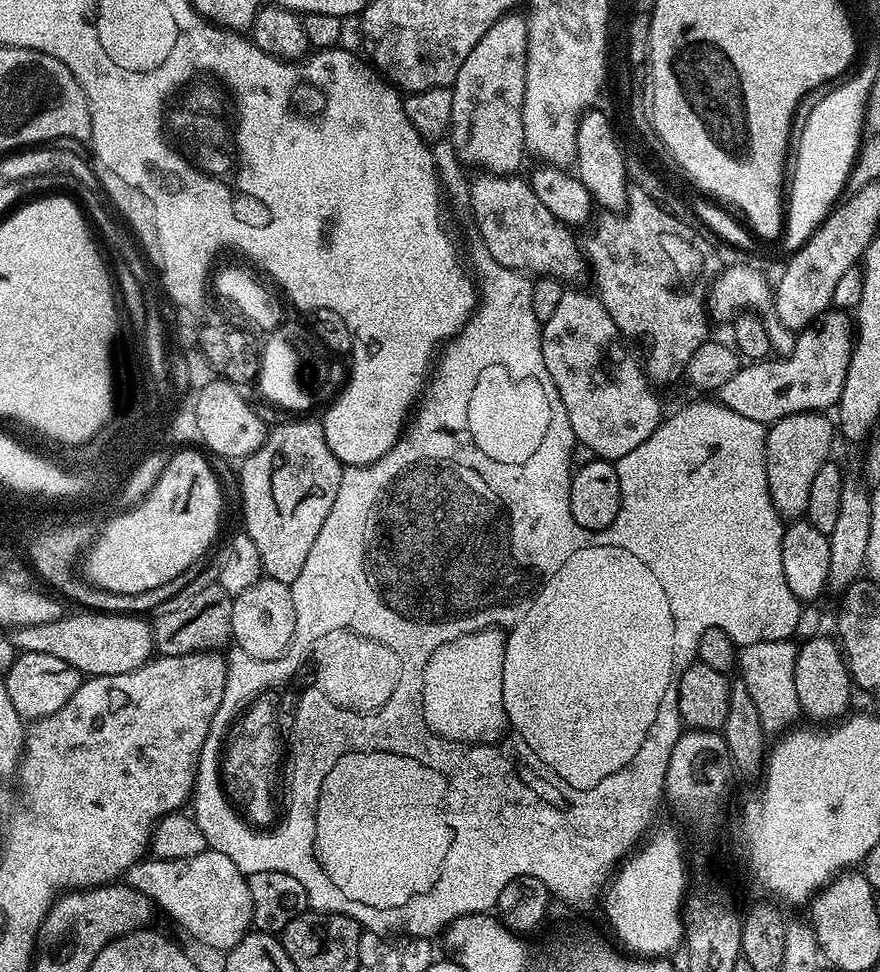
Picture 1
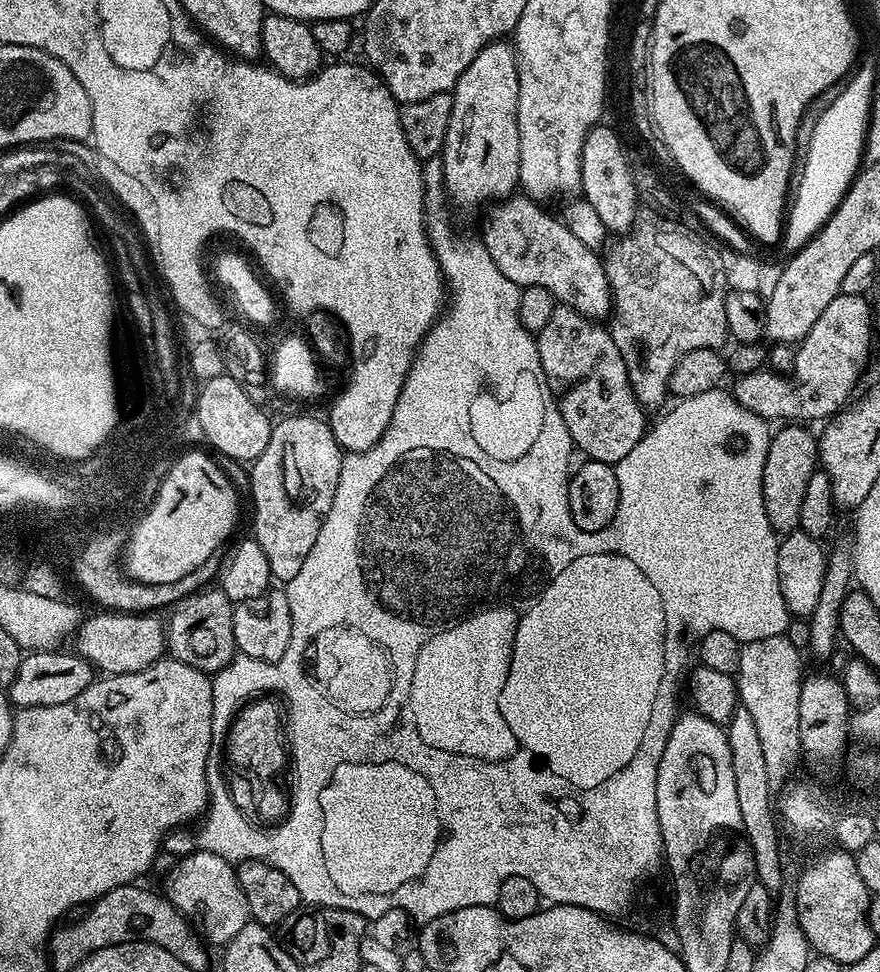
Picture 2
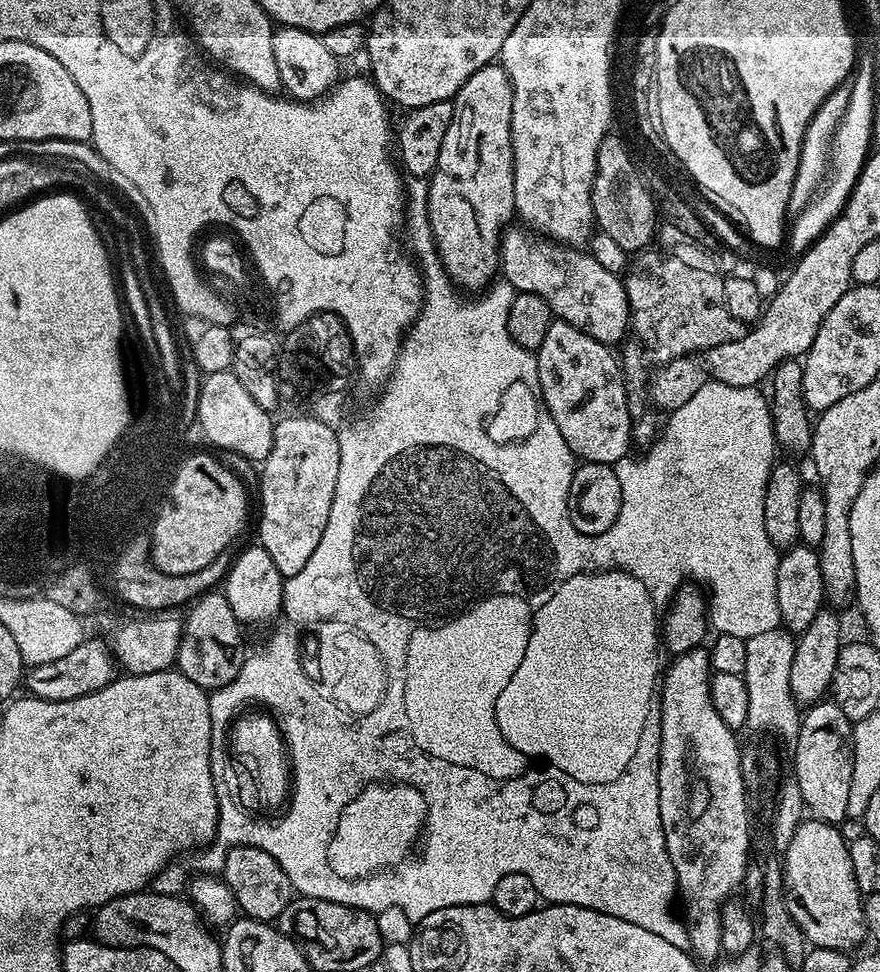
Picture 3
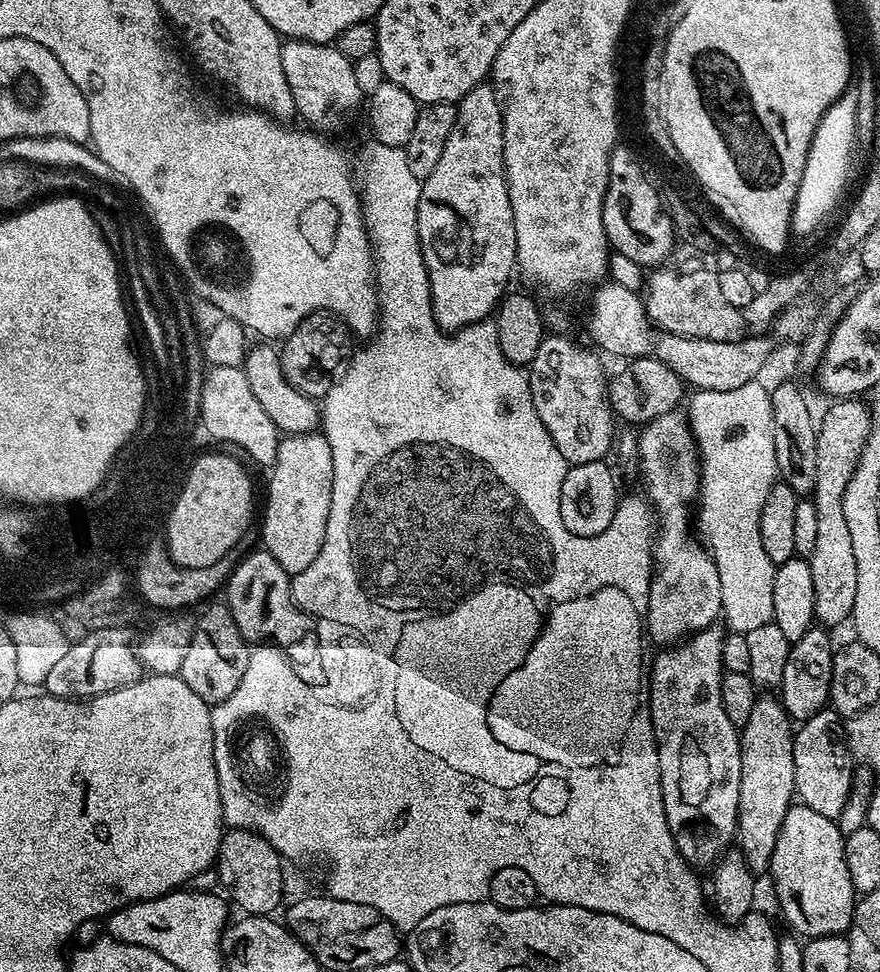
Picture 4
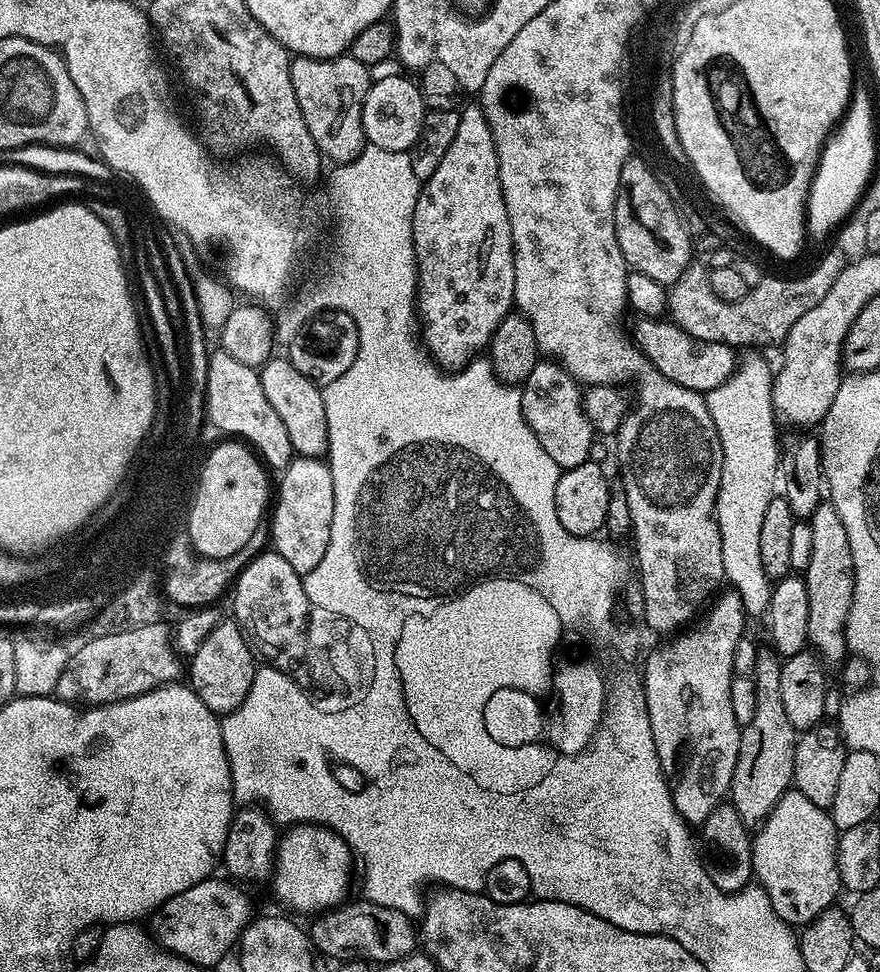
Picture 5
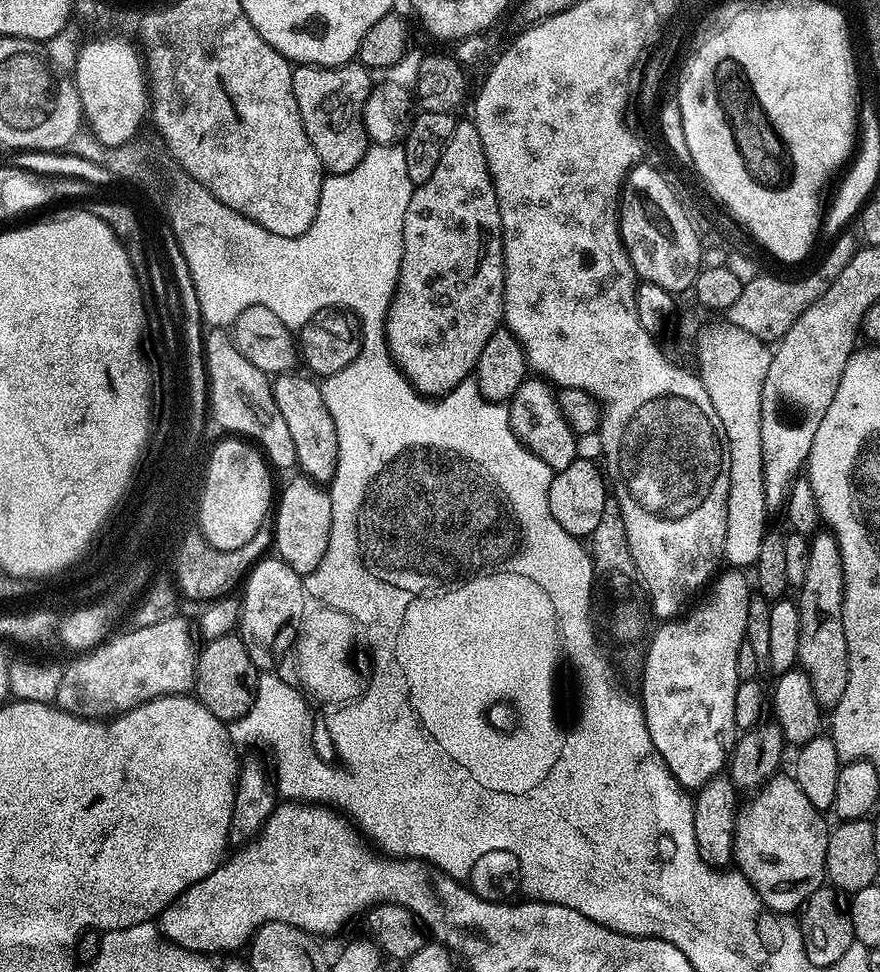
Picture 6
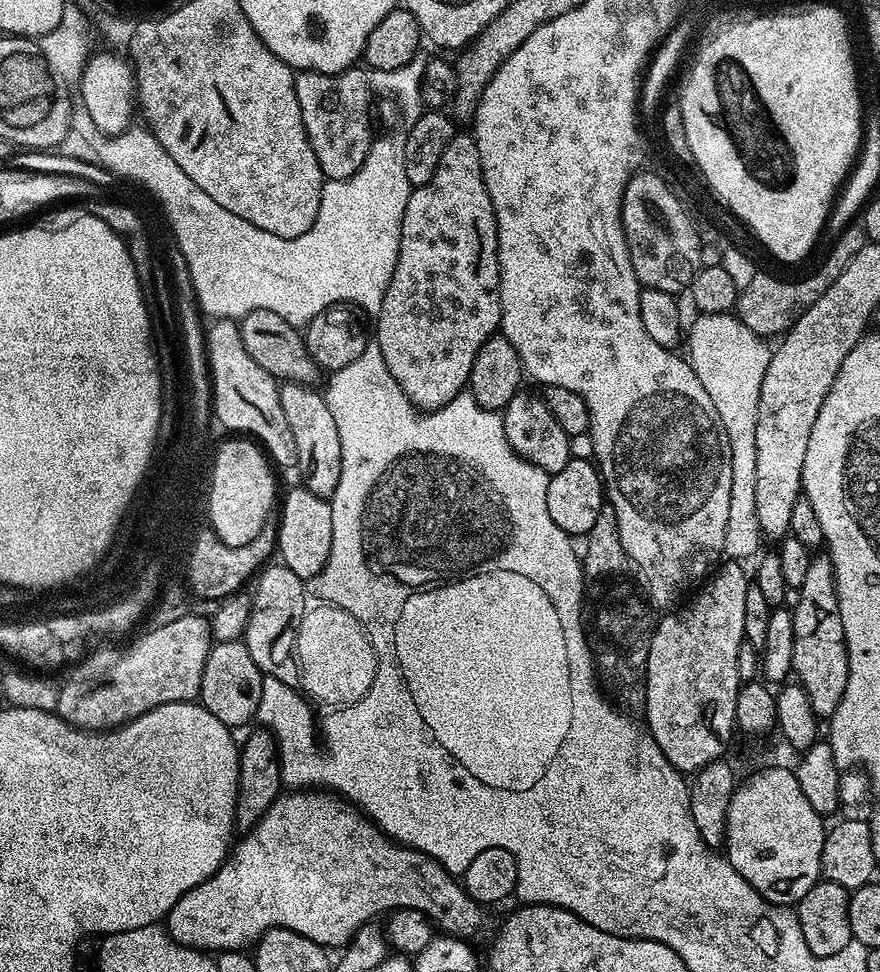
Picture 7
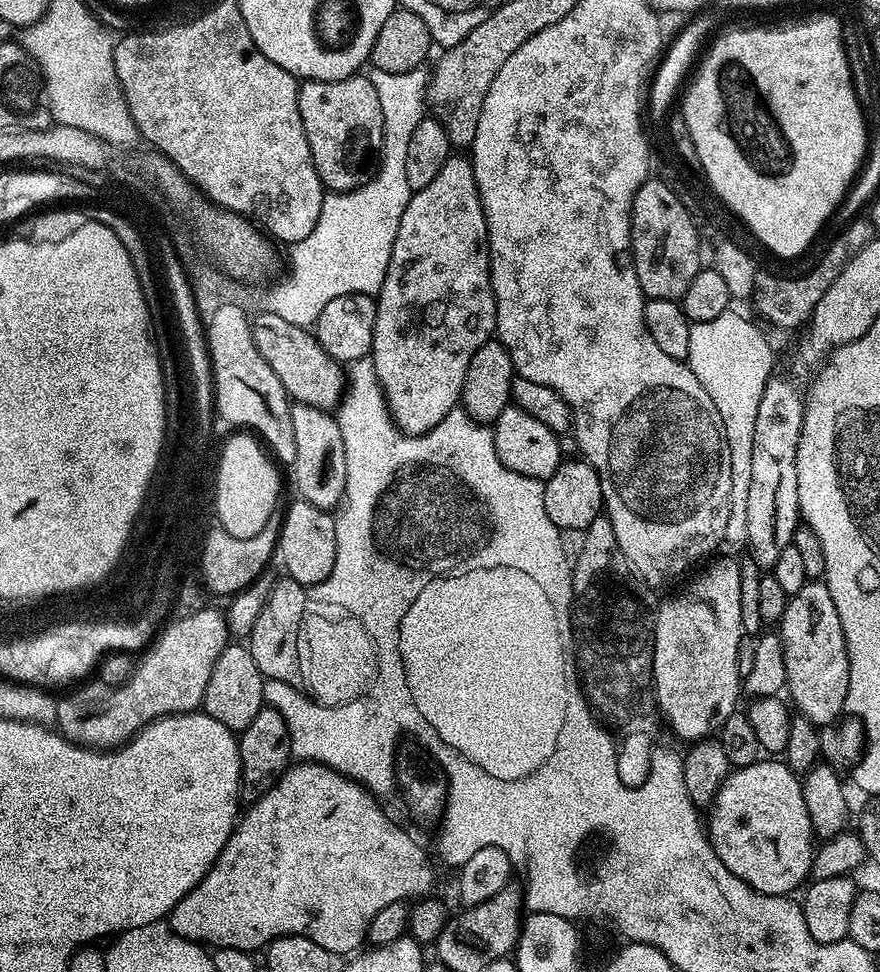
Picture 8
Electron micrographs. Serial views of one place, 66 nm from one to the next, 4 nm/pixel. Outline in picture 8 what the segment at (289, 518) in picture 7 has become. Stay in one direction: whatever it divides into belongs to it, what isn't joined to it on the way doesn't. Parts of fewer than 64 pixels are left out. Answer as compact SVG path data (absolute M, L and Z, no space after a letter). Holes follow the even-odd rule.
M296 498L288 508L288 513L282 516L280 526L280 538L278 541L278 552L284 555L284 568L287 579L298 582L305 586L321 584L330 578L330 570L334 570L334 558L336 557L336 516L331 511L324 511L310 502Z

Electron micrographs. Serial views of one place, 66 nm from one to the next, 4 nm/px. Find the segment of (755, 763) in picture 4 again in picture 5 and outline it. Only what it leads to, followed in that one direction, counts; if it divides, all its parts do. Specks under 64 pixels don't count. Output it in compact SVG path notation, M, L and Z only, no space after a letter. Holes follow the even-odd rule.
M759 649L755 658L754 716L741 727L738 760L731 780L729 801L738 810L745 827L756 828L763 824L773 807L793 785L794 754L798 733L783 709L781 659L771 649Z

